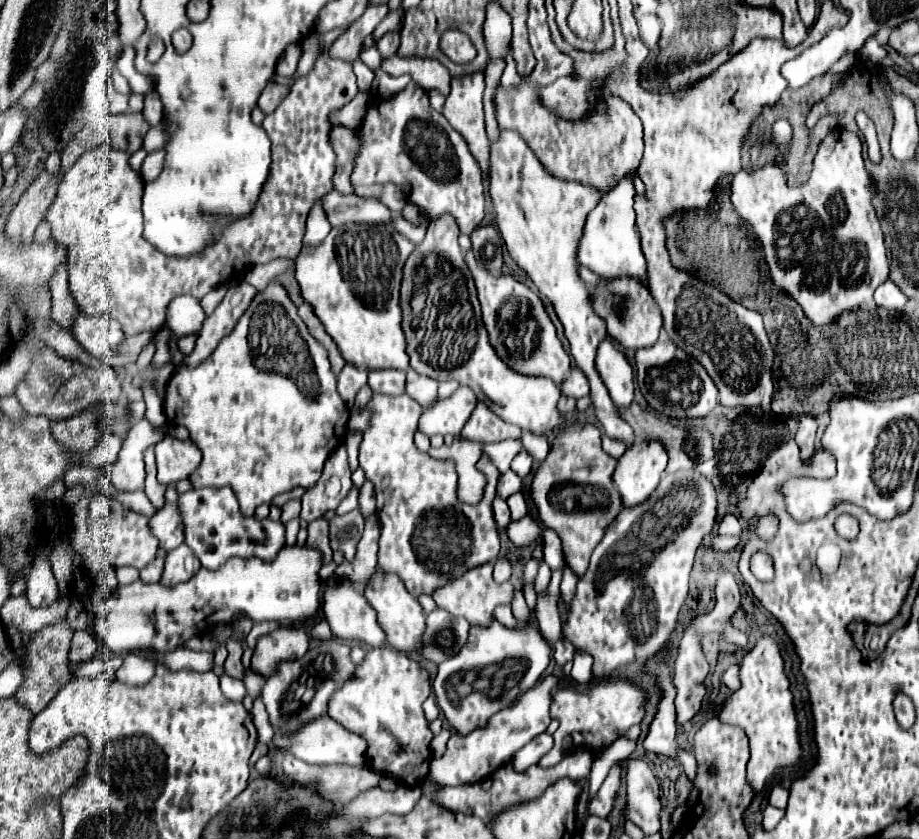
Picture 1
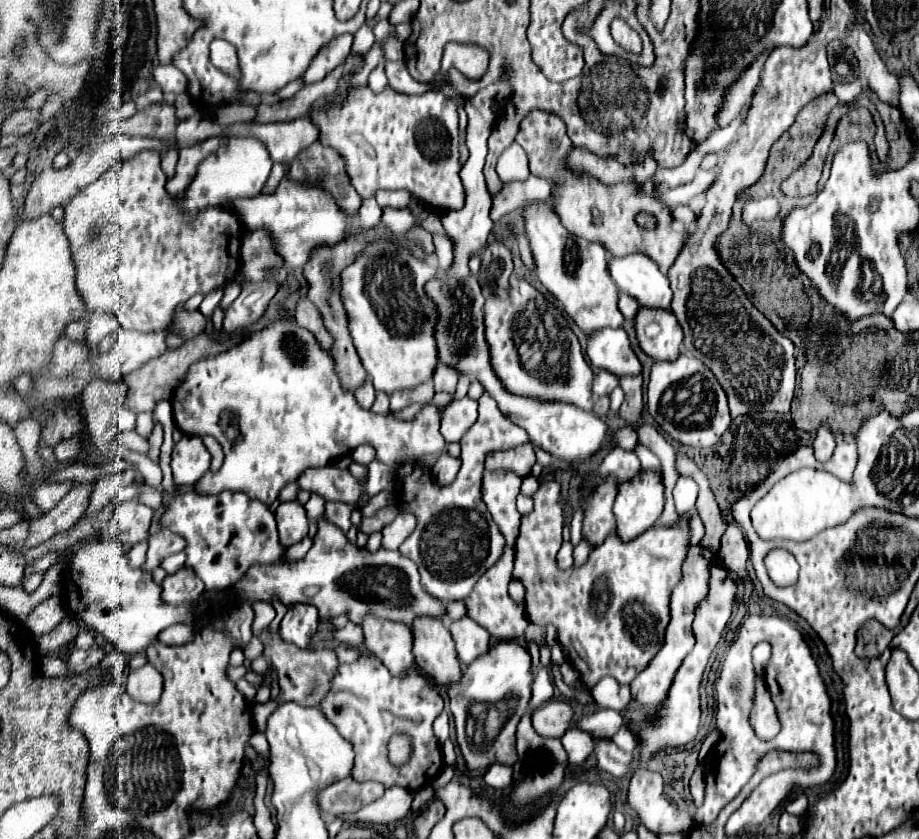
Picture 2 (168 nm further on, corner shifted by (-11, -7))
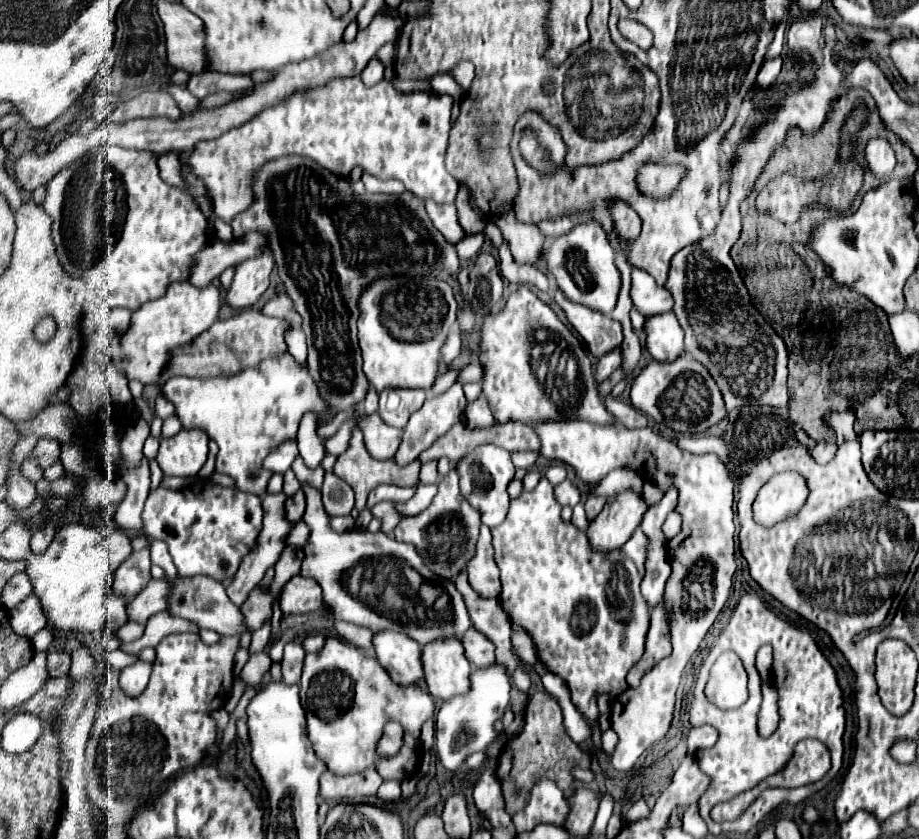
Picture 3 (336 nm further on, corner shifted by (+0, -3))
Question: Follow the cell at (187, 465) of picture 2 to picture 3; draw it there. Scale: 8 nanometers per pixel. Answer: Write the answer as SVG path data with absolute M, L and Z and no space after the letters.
M180 430L172 438L160 440L158 464L164 476L194 476L204 466L208 454L208 436L202 430Z

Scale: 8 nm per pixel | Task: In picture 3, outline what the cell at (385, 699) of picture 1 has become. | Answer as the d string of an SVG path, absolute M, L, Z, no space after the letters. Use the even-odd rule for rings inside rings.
M328 638L320 652L306 654L302 682L300 682L300 700L302 700L302 708L306 710L306 718L308 718L308 738L314 746L314 752L326 762L330 772L334 772L338 776L346 776L346 774L362 772L368 766L376 764L376 770L380 772L380 776L384 780L398 780L398 782L404 782L418 772L418 762L422 756L422 746L418 746L420 728L428 718L434 716L434 700L428 692L424 692L416 684L408 684L408 686L396 684L386 674L386 670L382 670L382 666L378 666L378 660L374 656L362 652L360 648L356 648L352 644L342 642L340 638ZM388 720L396 720L402 724L404 746L398 756L380 760L380 758L376 758L374 748L378 742L378 732L382 732L382 726Z

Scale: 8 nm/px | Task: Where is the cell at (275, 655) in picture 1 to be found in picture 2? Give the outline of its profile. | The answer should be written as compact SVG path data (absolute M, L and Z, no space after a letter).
M297 602L297 606L287 608L287 614L281 620L279 632L285 642L291 642L299 648L307 648L317 626L319 626L317 608Z

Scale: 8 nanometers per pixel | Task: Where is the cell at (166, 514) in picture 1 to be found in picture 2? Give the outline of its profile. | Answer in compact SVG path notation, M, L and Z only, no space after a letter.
M159 530L157 534L149 536L149 550L147 550L147 560L145 564L141 566L141 570L145 570L147 574L151 574L157 564L161 564L163 558L171 556L171 554L177 554L185 548L185 540L181 536L175 536L171 534L169 530Z

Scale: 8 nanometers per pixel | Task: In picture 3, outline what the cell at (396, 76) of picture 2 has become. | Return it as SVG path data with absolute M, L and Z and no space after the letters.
M398 76L392 78L392 84L396 90L400 92L416 92L416 90L424 90L424 92L434 92L428 80L398 80Z

